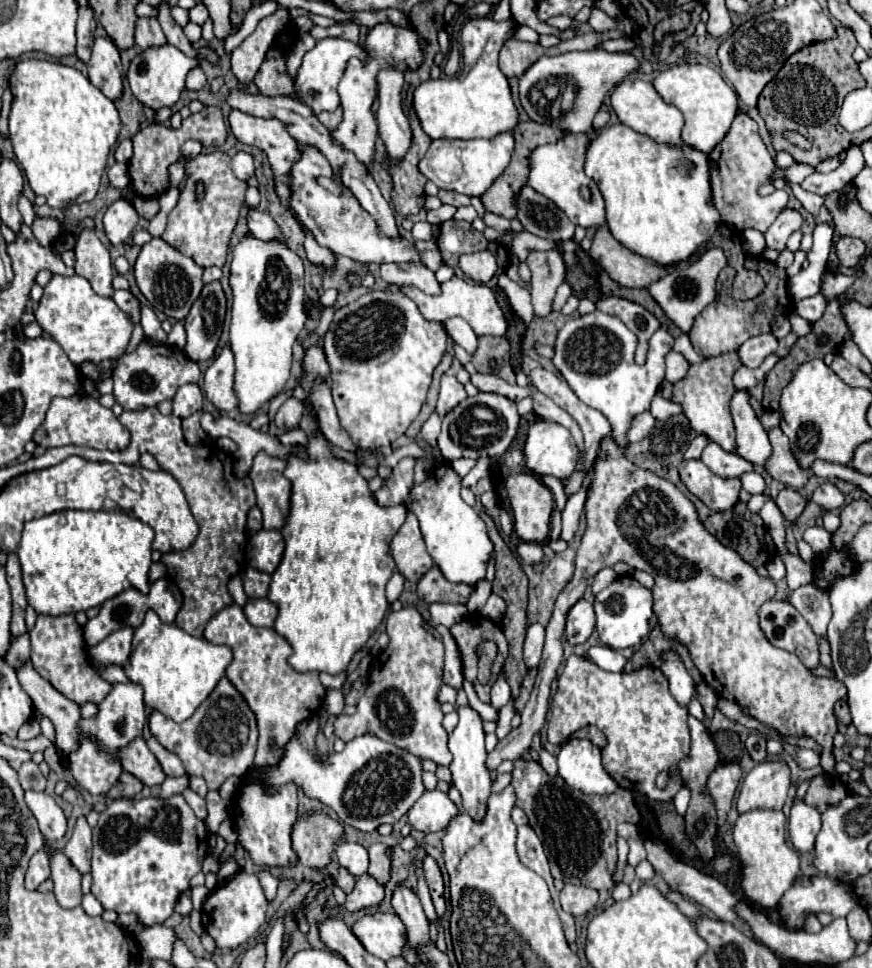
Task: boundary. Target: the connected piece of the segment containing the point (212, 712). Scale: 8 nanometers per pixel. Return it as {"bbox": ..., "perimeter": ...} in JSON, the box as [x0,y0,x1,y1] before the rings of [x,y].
{"bbox":[149,678,257,790],"perimeter":[[[227,678],[219,680],[215,690],[189,720],[177,724],[161,712],[151,712],[149,730],[161,746],[165,746],[169,752],[181,758],[189,776],[205,778],[209,790],[219,790],[223,780],[227,780],[229,776],[241,778],[243,774],[247,774],[257,748],[255,716],[249,710],[243,696]]]}

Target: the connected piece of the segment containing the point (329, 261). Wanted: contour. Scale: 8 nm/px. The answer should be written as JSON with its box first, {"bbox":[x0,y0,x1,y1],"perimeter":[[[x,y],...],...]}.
{"bbox":[305,234,333,268],"perimeter":[[[311,234],[305,236],[305,252],[307,252],[307,258],[309,258],[313,264],[323,266],[323,268],[331,268],[331,266],[333,266],[333,254],[331,254],[331,250],[321,248]]]}

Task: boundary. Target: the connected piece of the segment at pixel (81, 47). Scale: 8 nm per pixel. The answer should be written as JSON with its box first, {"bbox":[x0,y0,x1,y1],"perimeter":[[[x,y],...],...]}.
{"bbox":[77,8,95,62],"perimeter":[[[79,8],[79,20],[77,20],[77,58],[81,62],[89,62],[89,58],[91,58],[93,32],[95,32],[93,10],[91,8]]]}

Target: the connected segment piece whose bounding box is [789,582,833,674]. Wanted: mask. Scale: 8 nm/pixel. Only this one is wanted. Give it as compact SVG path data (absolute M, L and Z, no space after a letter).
M811 582L811 584L805 584L797 590L793 590L789 602L801 612L801 616L815 630L815 634L819 638L821 666L833 674L833 660L831 660L831 650L829 650L829 640L827 640L827 624L833 614L831 602L829 602L829 592L821 590L815 582Z

